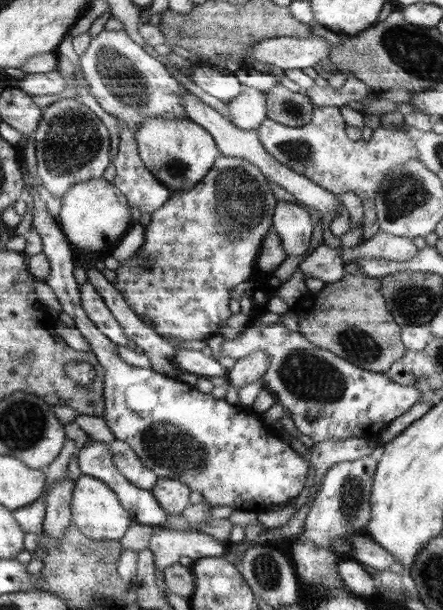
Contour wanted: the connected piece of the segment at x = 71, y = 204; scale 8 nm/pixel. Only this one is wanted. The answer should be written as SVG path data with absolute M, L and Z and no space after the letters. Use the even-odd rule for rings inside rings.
M85 180L75 184L61 199L62 209L57 217L60 228L75 249L85 252L112 250L130 227L130 206L123 192L106 180Z

